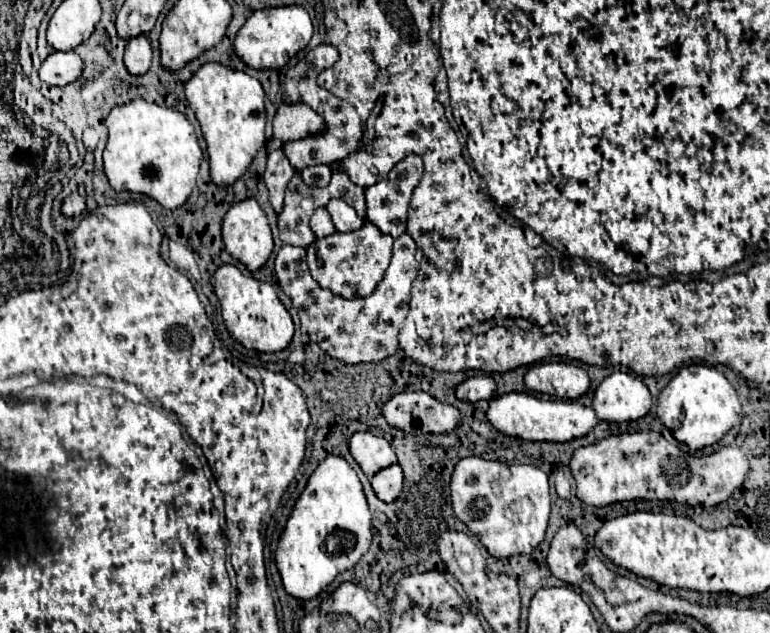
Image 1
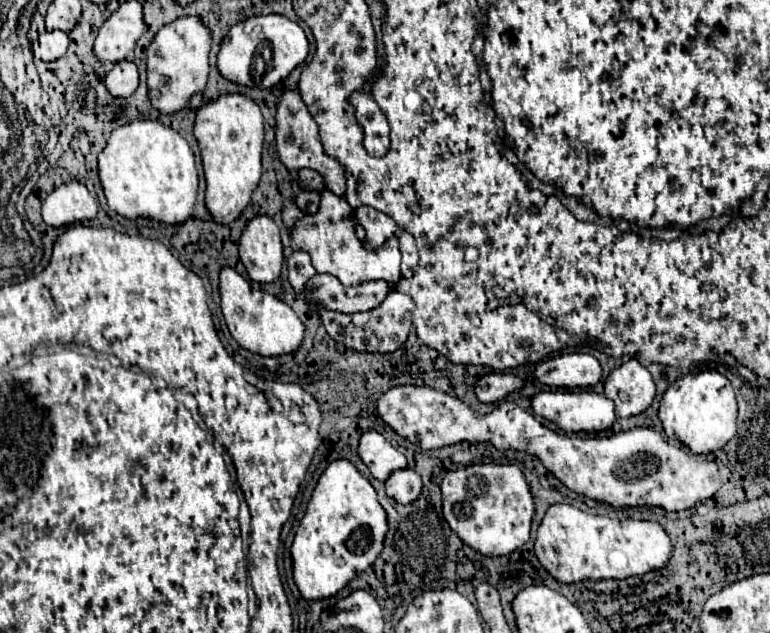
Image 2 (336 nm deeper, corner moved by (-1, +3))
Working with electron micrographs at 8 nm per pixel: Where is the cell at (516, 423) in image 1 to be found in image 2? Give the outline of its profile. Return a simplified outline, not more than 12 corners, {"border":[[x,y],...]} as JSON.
{"border":[[540,392],[534,414],[566,432],[612,426],[614,402],[596,392]]}

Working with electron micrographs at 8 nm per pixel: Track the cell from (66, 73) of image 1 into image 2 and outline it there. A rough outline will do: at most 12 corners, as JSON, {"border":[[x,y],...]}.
{"border":[[58,30],[40,34],[40,58],[44,62],[64,56],[68,34]]}

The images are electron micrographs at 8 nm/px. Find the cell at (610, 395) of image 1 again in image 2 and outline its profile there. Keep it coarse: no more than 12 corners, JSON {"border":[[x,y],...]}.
{"border":[[636,358],[610,372],[604,394],[630,418],[652,404],[656,386]]}

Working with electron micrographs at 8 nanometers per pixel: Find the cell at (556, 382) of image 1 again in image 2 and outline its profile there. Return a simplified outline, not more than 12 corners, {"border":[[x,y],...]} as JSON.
{"border":[[562,354],[536,364],[546,386],[584,388],[600,382],[590,354]]}

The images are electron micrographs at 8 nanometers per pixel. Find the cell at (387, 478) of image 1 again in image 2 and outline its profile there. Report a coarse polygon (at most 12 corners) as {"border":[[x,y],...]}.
{"border":[[410,468],[386,480],[386,494],[400,504],[420,496],[422,480]]}

